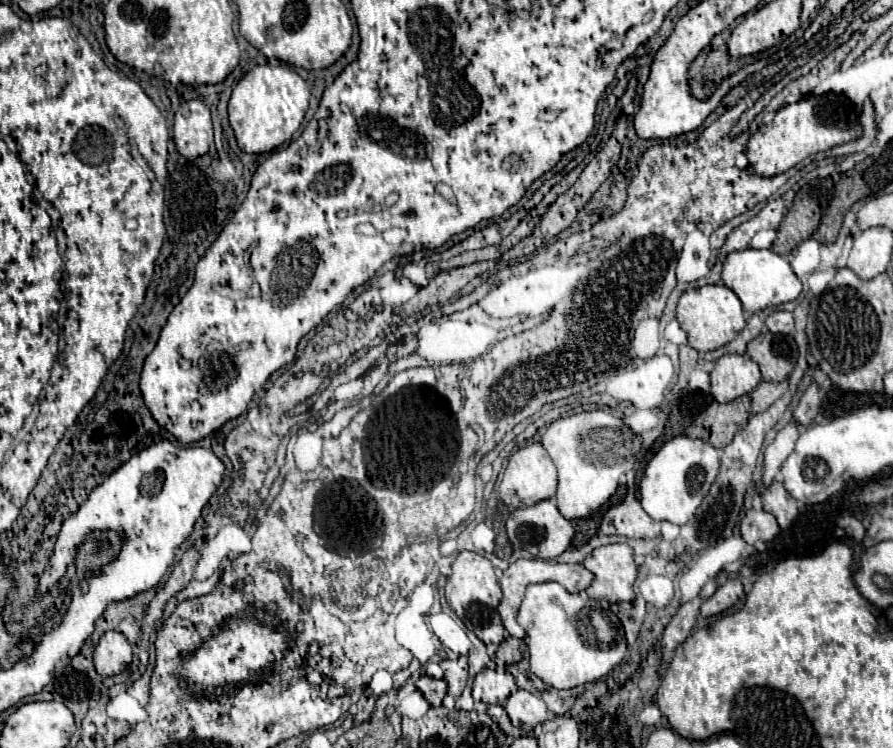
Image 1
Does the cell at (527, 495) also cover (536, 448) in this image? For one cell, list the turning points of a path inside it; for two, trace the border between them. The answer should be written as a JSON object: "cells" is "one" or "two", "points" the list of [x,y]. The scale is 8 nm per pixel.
{"cells":"one","points":[[533,472]]}

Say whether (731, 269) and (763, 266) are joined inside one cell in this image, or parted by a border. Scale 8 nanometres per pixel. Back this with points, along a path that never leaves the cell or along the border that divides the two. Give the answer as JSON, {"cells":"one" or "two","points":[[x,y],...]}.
{"cells":"one","points":[[749,263]]}

